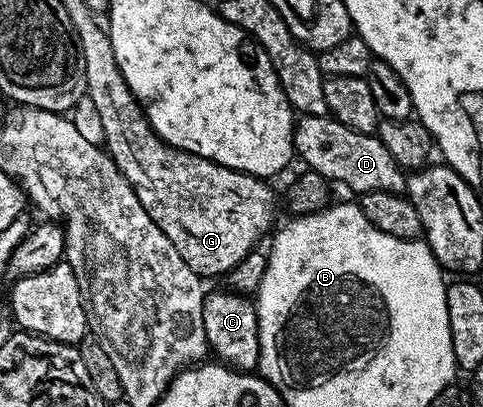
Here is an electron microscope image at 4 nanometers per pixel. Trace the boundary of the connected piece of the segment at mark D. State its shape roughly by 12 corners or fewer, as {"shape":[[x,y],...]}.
{"shape":[[329,116],[294,124],[305,169],[358,196],[401,194],[407,171],[374,134]]}

